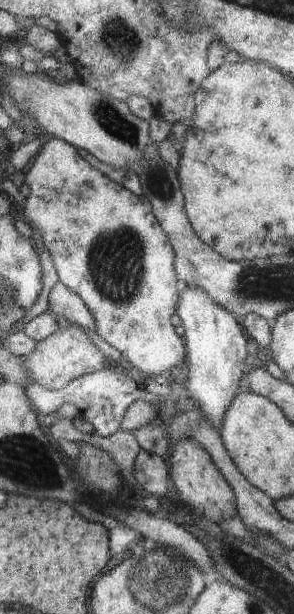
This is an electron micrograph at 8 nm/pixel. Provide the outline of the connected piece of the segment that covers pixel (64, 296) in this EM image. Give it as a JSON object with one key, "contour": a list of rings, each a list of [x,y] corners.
{"contour":[[[59,281],[49,296],[49,310],[59,317],[67,319],[73,325],[92,330],[100,336],[98,324],[92,310],[66,284]]]}

